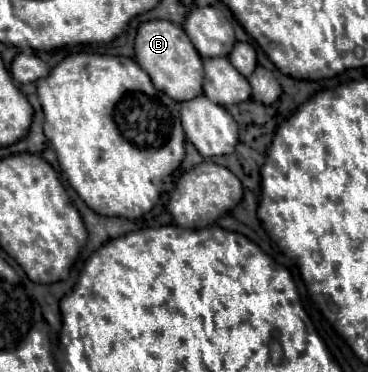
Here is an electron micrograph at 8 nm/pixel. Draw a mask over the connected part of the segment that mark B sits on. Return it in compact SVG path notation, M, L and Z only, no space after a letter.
M147 21L135 37L135 61L145 69L153 85L175 101L189 101L203 93L203 61L189 41L187 33L171 21Z

